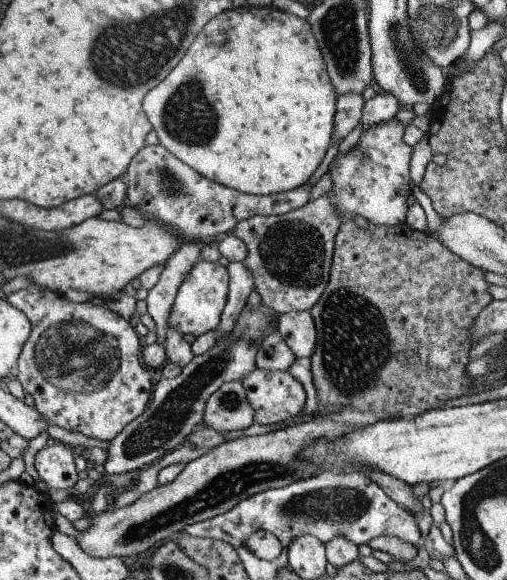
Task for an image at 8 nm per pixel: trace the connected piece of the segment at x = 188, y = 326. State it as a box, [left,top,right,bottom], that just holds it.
[167,260,228,338]

